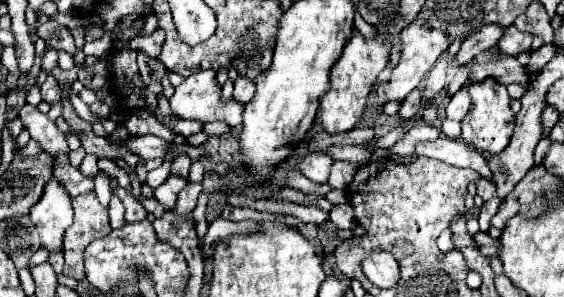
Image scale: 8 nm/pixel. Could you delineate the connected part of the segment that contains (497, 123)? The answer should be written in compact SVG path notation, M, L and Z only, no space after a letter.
M485 79L479 83L473 83L469 87L469 95L471 95L471 109L467 113L467 117L461 121L463 125L463 135L461 139L475 147L477 151L489 151L489 153L499 153L509 145L511 133L513 133L513 111L509 107L509 95L507 95L507 87L501 85L495 79Z

